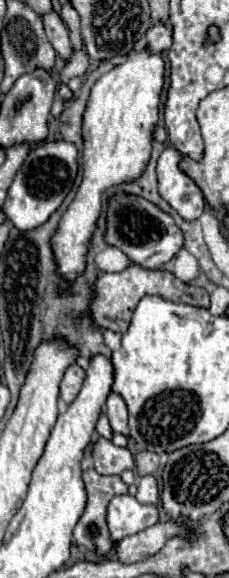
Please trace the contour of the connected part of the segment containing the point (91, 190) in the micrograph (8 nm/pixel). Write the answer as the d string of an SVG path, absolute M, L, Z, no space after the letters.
M148 49L132 53L126 63L102 75L92 87L84 115L84 177L76 199L64 213L60 229L56 231L56 257L60 257L60 269L64 269L64 273L68 273L68 277L72 279L76 279L76 275L84 271L88 237L92 237L100 215L102 191L124 181L134 181L146 169L154 125L158 121L162 87L164 59L162 55L150 53Z

